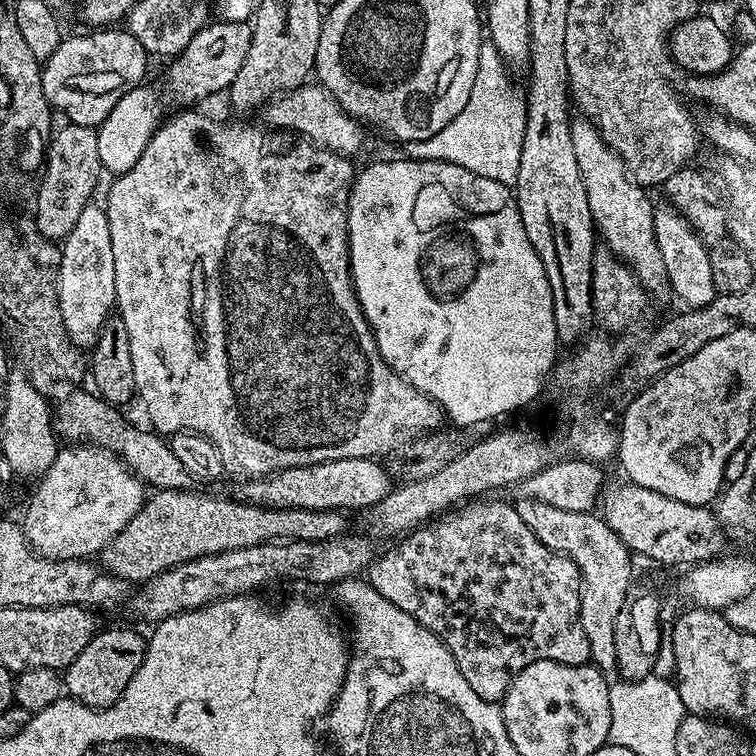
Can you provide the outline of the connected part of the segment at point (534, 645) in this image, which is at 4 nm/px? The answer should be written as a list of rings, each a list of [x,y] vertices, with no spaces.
[[[484,498],[479,502],[465,503],[459,510],[449,511],[447,514],[441,515],[435,522],[428,522],[408,532],[403,539],[396,542],[401,542],[401,544],[394,545],[389,552],[381,551],[376,559],[368,565],[366,579],[374,586],[374,590],[378,590],[378,594],[382,594],[382,598],[394,602],[394,606],[398,606],[398,610],[406,610],[406,614],[410,614],[422,626],[426,626],[426,630],[433,632],[447,646],[452,657],[458,662],[458,670],[462,670],[462,678],[466,678],[466,682],[470,682],[470,686],[474,689],[474,694],[478,694],[478,698],[500,702],[508,693],[508,688],[514,682],[516,675],[522,670],[526,670],[526,666],[539,660],[553,660],[559,664],[587,664],[591,661],[592,655],[590,654],[590,642],[586,638],[586,630],[582,630],[581,583],[578,566],[569,556],[562,556],[559,552],[549,550],[536,537],[534,530],[530,530],[530,526],[526,526],[526,522],[522,522],[515,506],[492,499],[496,498]]]

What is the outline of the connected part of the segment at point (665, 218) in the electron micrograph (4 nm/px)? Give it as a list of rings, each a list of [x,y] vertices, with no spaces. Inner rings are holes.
[[[661,203],[654,211],[654,232],[662,262],[666,265],[668,288],[681,300],[685,309],[701,309],[713,302],[718,295],[710,270],[709,245],[700,241],[700,236],[686,222],[686,218],[671,204]]]

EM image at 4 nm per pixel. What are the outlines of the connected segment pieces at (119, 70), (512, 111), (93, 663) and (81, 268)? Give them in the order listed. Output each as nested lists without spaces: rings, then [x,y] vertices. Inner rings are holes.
[[[109,26],[103,30],[92,30],[89,36],[72,36],[61,39],[60,44],[50,54],[48,60],[43,61],[40,69],[42,90],[52,108],[57,113],[64,112],[64,120],[70,124],[78,124],[87,128],[96,128],[108,117],[110,110],[118,106],[118,102],[126,93],[143,85],[144,71],[148,68],[150,57],[142,42],[134,38],[131,30],[125,30],[120,26]]]
[[[491,42],[480,45],[478,56],[478,74],[474,74],[474,90],[470,90],[470,102],[462,106],[462,114],[454,118],[438,134],[425,140],[409,140],[403,145],[403,155],[410,160],[441,160],[462,166],[482,178],[490,178],[494,182],[502,182],[502,186],[515,189],[518,182],[518,162],[522,162],[522,138],[526,130],[526,110],[528,109],[525,97],[516,93],[512,85],[510,69],[504,63],[502,54]]]
[[[108,628],[105,632],[104,629],[97,631],[82,650],[82,654],[78,654],[78,658],[74,658],[74,662],[70,662],[70,666],[63,669],[63,687],[66,689],[67,695],[90,708],[110,707],[114,702],[118,702],[118,698],[126,690],[126,686],[130,686],[130,678],[134,678],[134,674],[142,666],[145,647],[145,637],[143,635],[140,637],[132,628]]]
[[[96,202],[84,207],[82,214],[78,214],[78,222],[74,222],[74,230],[62,241],[56,289],[68,340],[78,349],[91,350],[116,306],[114,246],[110,246],[108,213]]]

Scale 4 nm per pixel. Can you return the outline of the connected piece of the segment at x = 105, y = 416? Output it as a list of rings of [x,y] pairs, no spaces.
[[[80,390],[69,391],[72,393],[57,408],[56,405],[54,408],[54,428],[63,439],[64,436],[68,439],[65,441],[83,442],[85,445],[99,446],[116,453],[134,475],[140,477],[145,485],[151,486],[153,489],[189,487],[190,473],[188,468],[182,466],[182,462],[178,462],[178,457],[174,454],[171,443],[163,435],[152,430],[143,432],[142,429],[127,424],[116,413],[119,411],[113,405],[101,400],[95,391],[76,391]]]

